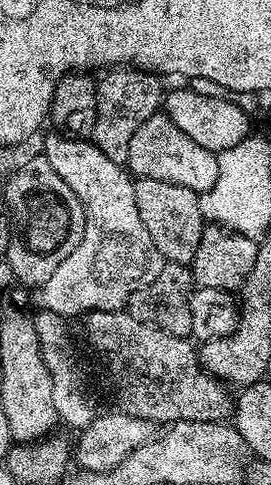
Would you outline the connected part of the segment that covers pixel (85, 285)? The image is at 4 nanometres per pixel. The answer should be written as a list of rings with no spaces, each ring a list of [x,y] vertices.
[[[60,132],[52,133],[45,138],[43,157],[47,164],[51,164],[51,168],[55,168],[63,184],[67,184],[71,192],[75,192],[79,204],[83,204],[85,227],[83,240],[79,240],[75,252],[71,252],[71,256],[67,256],[67,260],[63,260],[59,268],[55,268],[51,280],[47,280],[47,284],[40,287],[40,305],[60,314],[66,320],[72,320],[76,314],[90,314],[92,310],[125,310],[131,295],[140,286],[151,284],[151,280],[155,280],[155,276],[163,272],[166,263],[159,248],[155,248],[155,240],[151,240],[147,227],[143,225],[143,219],[139,217],[139,207],[135,205],[134,179],[122,163],[107,160],[107,156],[99,152],[99,148],[92,140],[74,138]]]

